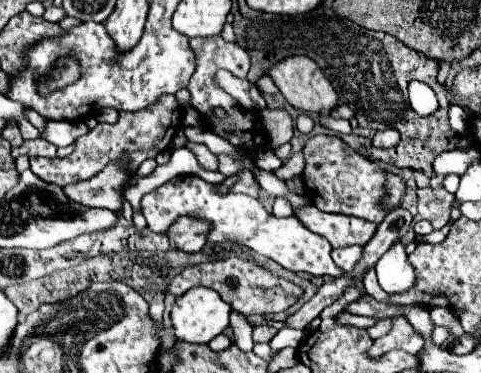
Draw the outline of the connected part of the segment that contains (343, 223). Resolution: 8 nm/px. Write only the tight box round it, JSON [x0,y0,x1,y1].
[294,205,376,249]

